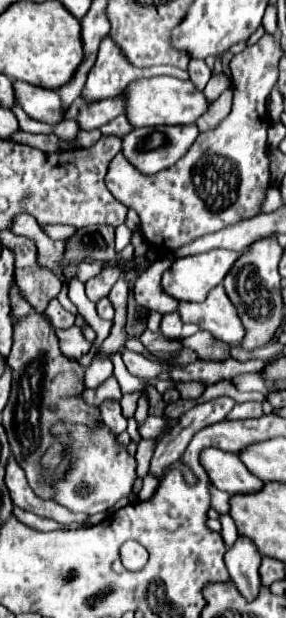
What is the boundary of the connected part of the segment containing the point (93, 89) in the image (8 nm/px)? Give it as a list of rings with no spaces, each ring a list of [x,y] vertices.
[[[108,35],[102,39],[96,63],[88,73],[88,81],[84,85],[82,95],[88,97],[90,101],[116,97],[122,93],[122,89],[126,89],[126,85],[130,81],[160,75],[172,75],[178,79],[188,79],[188,71],[182,71],[182,69],[170,65],[150,68],[138,68],[130,65],[130,61],[126,61],[122,49],[118,49],[118,45],[114,45],[112,37]]]

